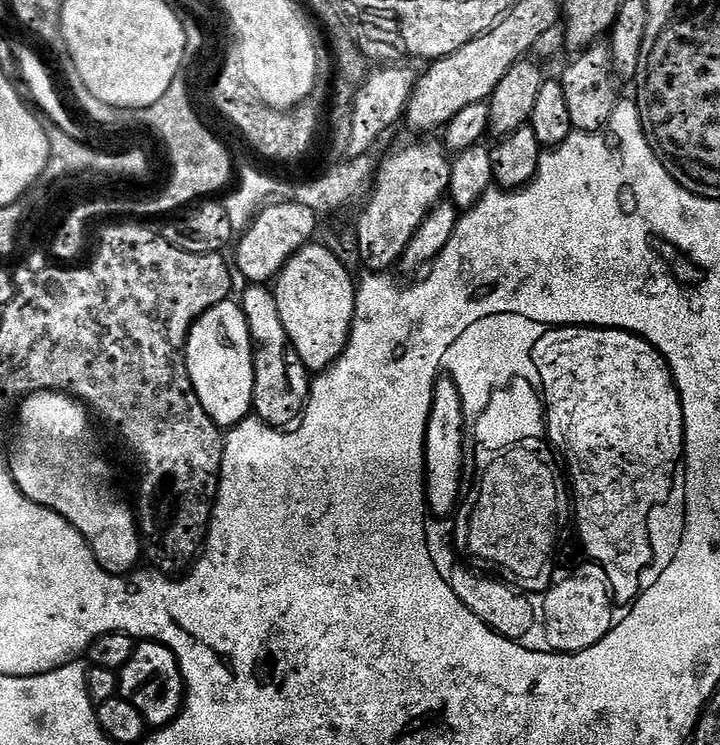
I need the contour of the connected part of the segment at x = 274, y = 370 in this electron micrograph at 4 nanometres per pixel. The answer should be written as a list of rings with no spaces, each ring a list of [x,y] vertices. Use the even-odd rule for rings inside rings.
[[[253,284],[245,287],[245,292],[238,296],[240,309],[246,314],[246,322],[252,339],[252,361],[254,362],[254,394],[252,395],[252,412],[255,419],[263,420],[271,428],[281,430],[295,425],[305,411],[308,403],[310,373],[292,348],[278,318],[278,302],[271,287]]]

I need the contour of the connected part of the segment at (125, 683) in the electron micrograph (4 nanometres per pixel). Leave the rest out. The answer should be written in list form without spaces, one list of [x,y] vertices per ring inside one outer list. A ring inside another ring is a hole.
[[[153,640],[137,643],[132,650],[130,662],[122,666],[118,673],[119,699],[130,702],[138,714],[142,714],[149,729],[165,728],[175,720],[184,707],[184,679],[180,674],[180,662],[166,646],[155,644]]]

